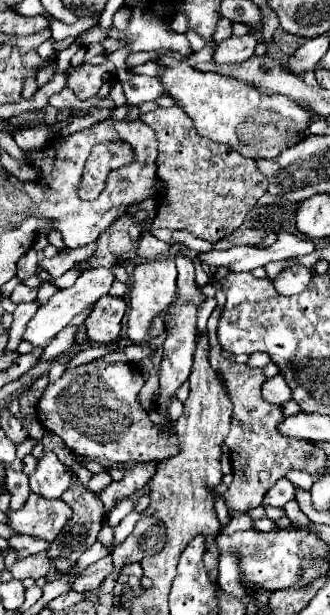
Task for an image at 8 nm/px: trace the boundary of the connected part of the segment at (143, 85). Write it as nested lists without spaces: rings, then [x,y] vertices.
[[[132,76],[130,82],[124,84],[124,94],[126,94],[128,104],[138,106],[142,102],[156,100],[158,96],[164,94],[164,90],[160,90],[160,82],[156,82],[156,78],[150,78],[150,76]]]

